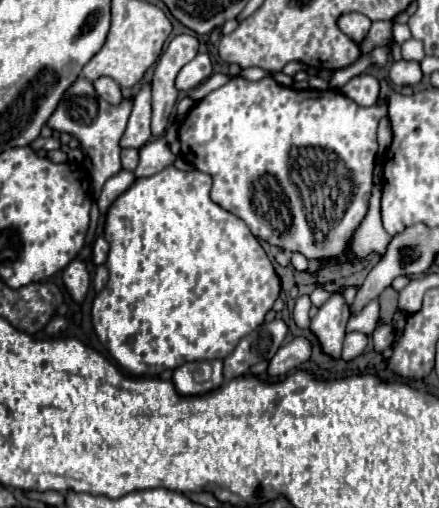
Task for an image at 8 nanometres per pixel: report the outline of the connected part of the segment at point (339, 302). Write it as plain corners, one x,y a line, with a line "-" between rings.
332,294
312,318
310,328
318,336
326,354
340,358
342,340
346,336
346,322
350,318
350,306
342,294

